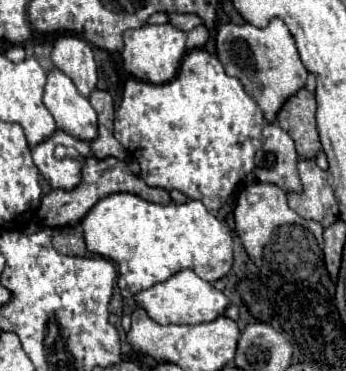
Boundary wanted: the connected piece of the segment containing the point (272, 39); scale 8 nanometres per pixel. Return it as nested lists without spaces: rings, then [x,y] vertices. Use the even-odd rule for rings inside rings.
[[[271,19],[265,29],[259,29],[251,23],[243,25],[225,23],[217,29],[215,41],[217,41],[217,55],[225,65],[225,71],[237,77],[243,83],[245,91],[249,91],[249,95],[257,99],[259,107],[265,111],[267,123],[275,119],[285,99],[295,91],[299,91],[307,81],[309,73],[301,63],[295,39],[281,19]]]

